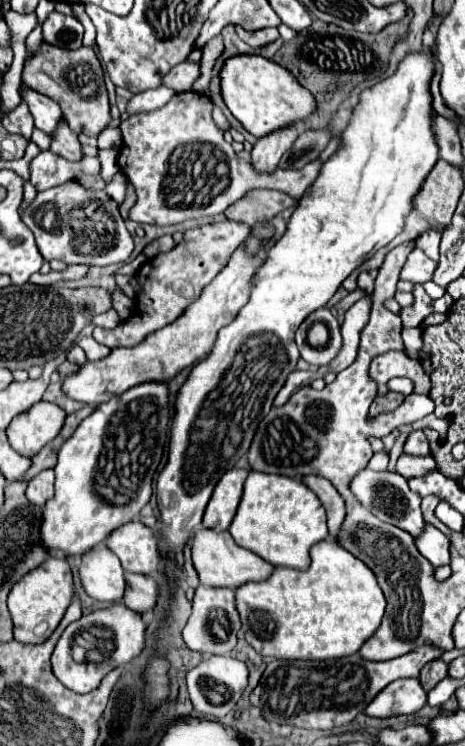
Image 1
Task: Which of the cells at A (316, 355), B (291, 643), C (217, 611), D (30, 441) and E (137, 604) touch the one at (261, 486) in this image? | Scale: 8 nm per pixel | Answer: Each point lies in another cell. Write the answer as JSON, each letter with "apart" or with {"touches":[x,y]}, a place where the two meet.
{"A":"apart","B":{"touches":[309,557]},"C":"apart","D":"apart","E":"apart"}

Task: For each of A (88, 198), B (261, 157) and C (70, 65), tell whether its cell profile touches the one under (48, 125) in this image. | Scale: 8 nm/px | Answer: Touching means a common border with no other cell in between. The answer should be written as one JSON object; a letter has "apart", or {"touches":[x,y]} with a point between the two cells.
{"A":"apart","B":"apart","C":{"touches":[47,96]}}

